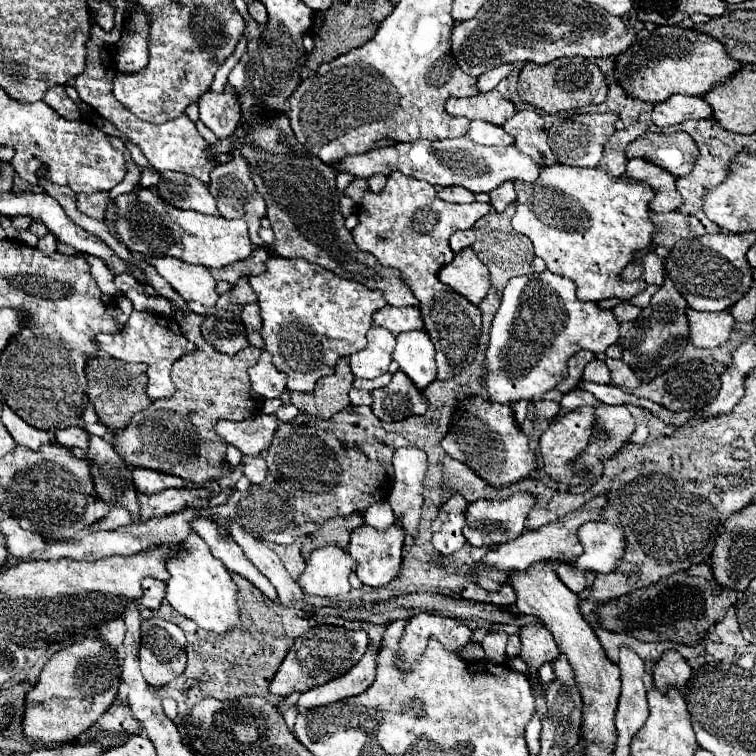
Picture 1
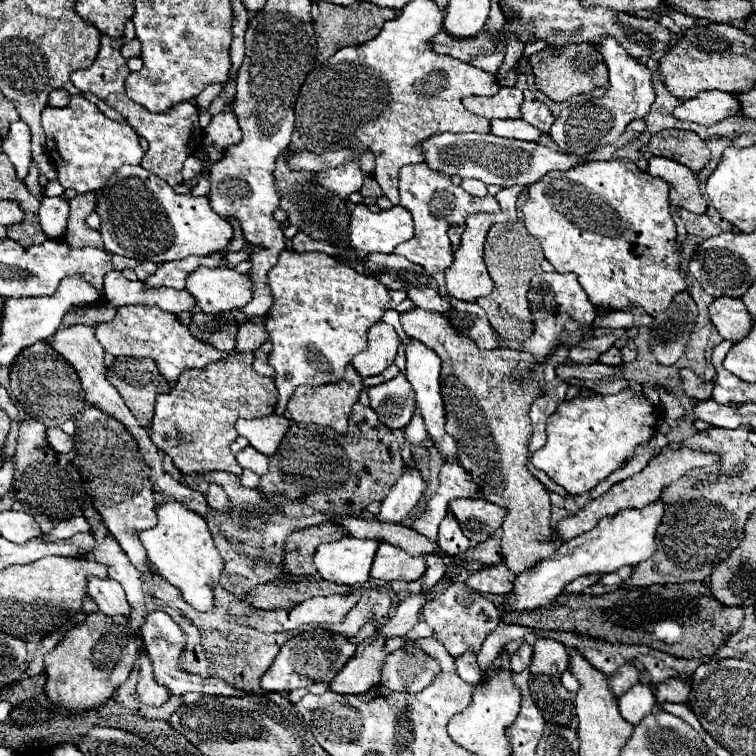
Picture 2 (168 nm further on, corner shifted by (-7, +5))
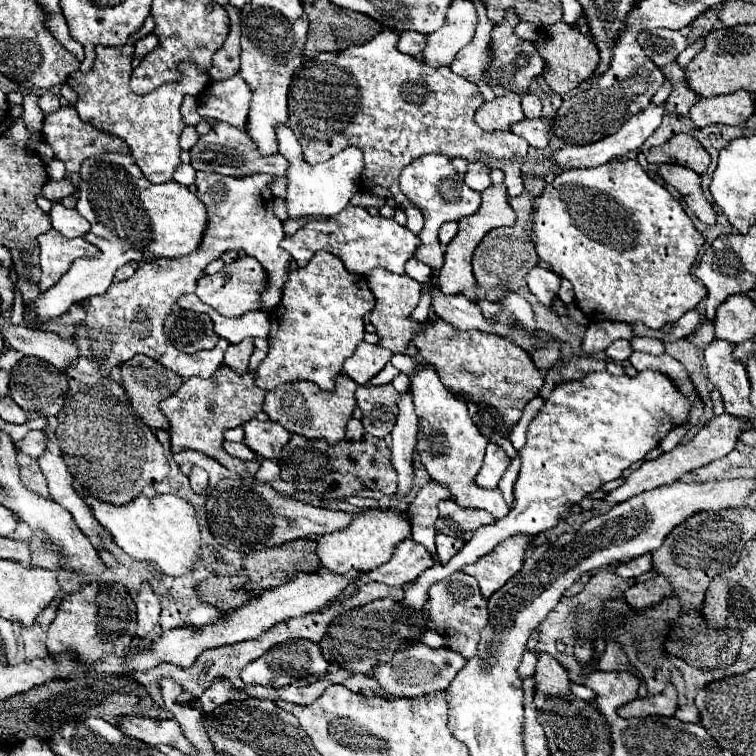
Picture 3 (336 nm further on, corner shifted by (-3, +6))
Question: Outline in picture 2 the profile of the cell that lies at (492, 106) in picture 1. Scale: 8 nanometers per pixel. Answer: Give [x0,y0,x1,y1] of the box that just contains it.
[462,87,524,119]

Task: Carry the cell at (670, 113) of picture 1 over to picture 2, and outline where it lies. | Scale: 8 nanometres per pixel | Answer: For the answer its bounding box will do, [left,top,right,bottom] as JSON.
[674,91,742,125]

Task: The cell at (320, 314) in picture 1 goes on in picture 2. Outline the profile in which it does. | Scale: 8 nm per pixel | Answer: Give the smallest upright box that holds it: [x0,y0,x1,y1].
[266,251,390,415]

